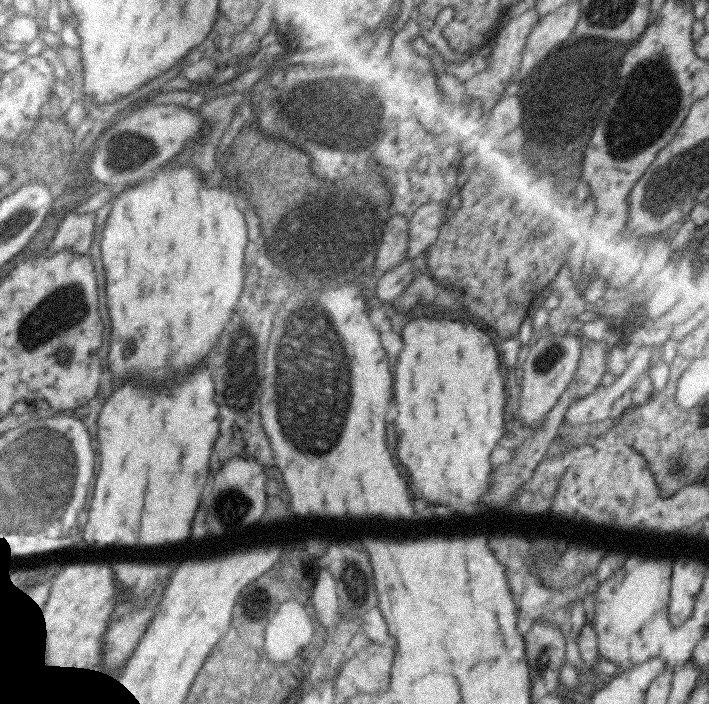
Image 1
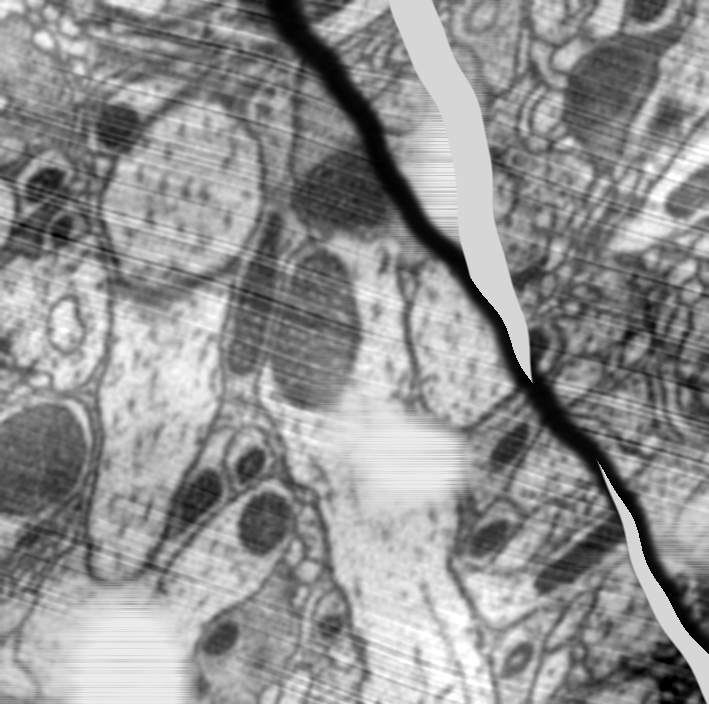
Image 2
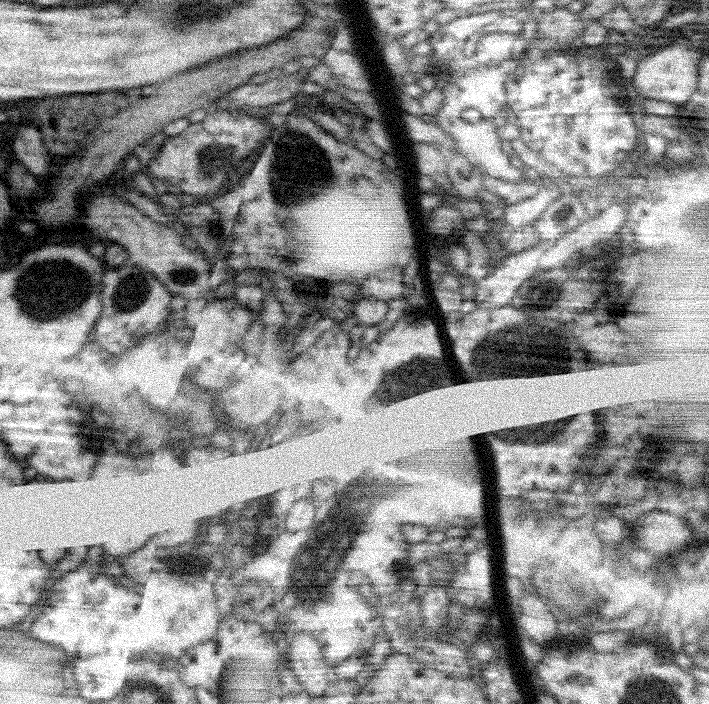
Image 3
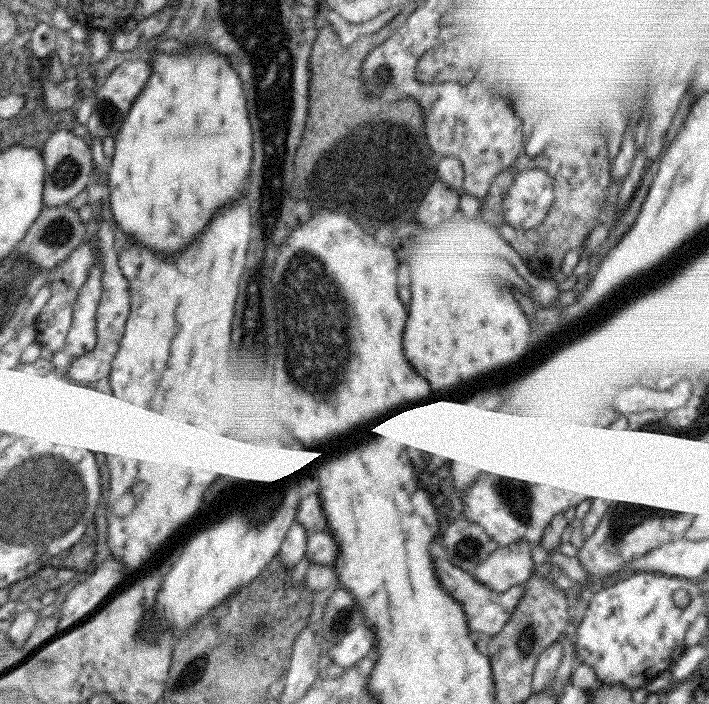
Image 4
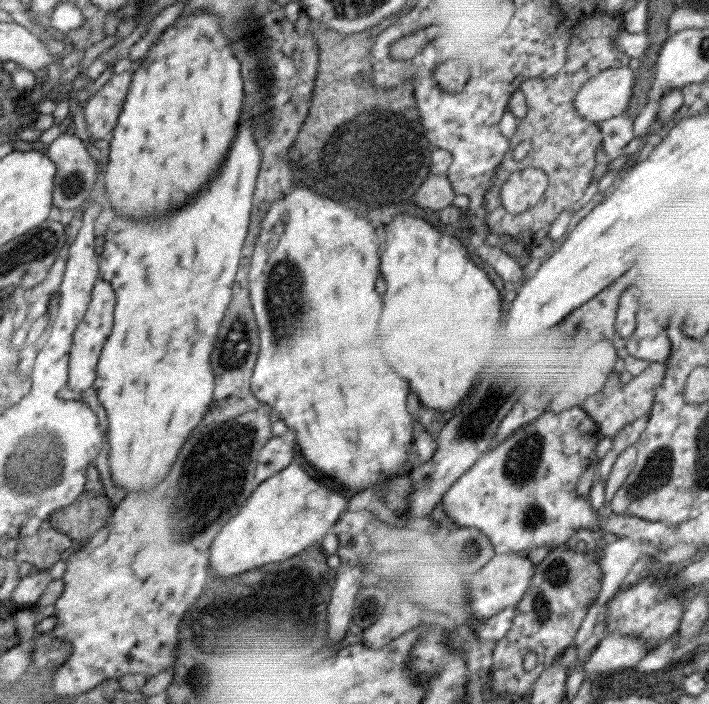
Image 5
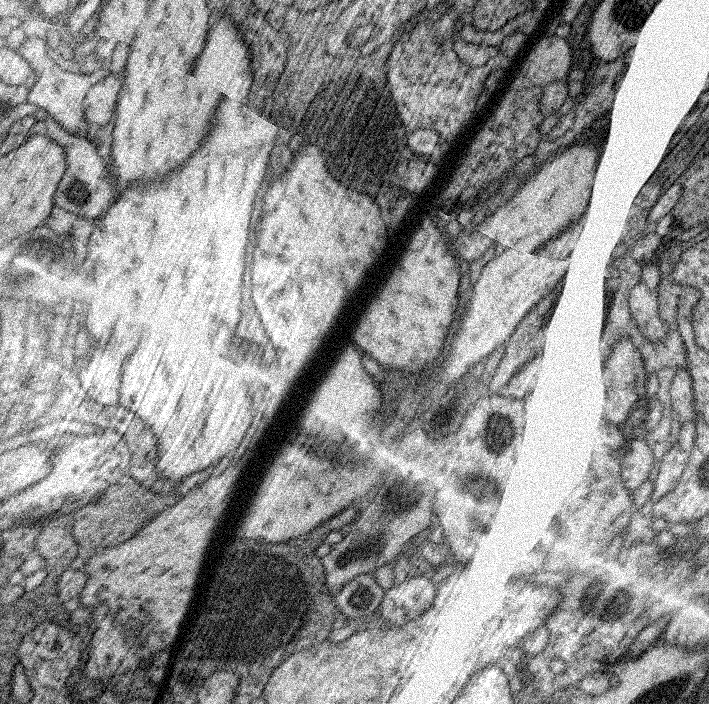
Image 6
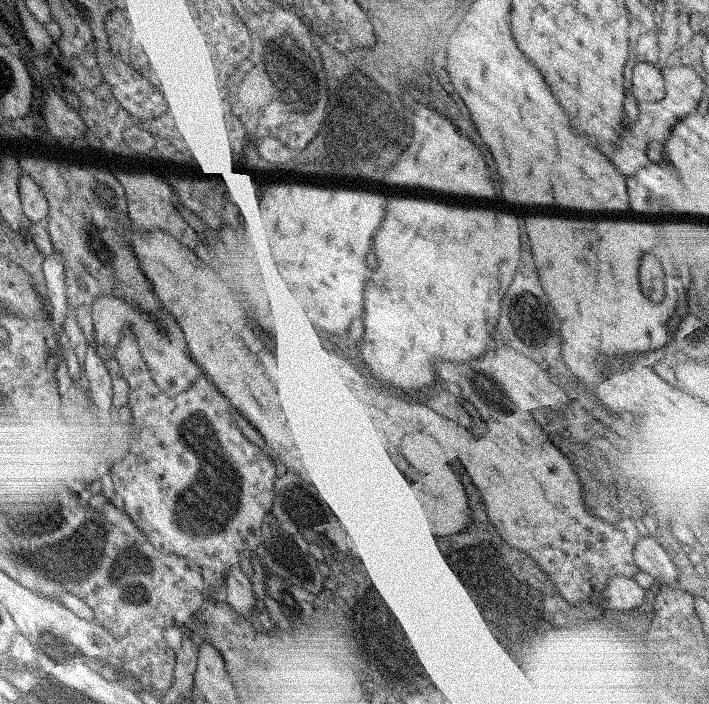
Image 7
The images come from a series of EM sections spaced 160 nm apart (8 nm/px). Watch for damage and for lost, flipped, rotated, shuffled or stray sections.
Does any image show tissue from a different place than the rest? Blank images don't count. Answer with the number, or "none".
3

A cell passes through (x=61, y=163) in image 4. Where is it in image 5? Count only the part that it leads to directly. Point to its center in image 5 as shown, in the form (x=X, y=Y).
(x=76, y=178)

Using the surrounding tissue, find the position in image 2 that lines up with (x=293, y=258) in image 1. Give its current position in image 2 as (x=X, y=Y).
(x=314, y=226)

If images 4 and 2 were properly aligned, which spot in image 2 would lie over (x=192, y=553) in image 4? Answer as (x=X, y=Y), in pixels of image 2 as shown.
(x=206, y=552)

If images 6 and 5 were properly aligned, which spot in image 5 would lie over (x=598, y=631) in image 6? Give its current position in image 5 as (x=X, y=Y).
(x=556, y=614)

